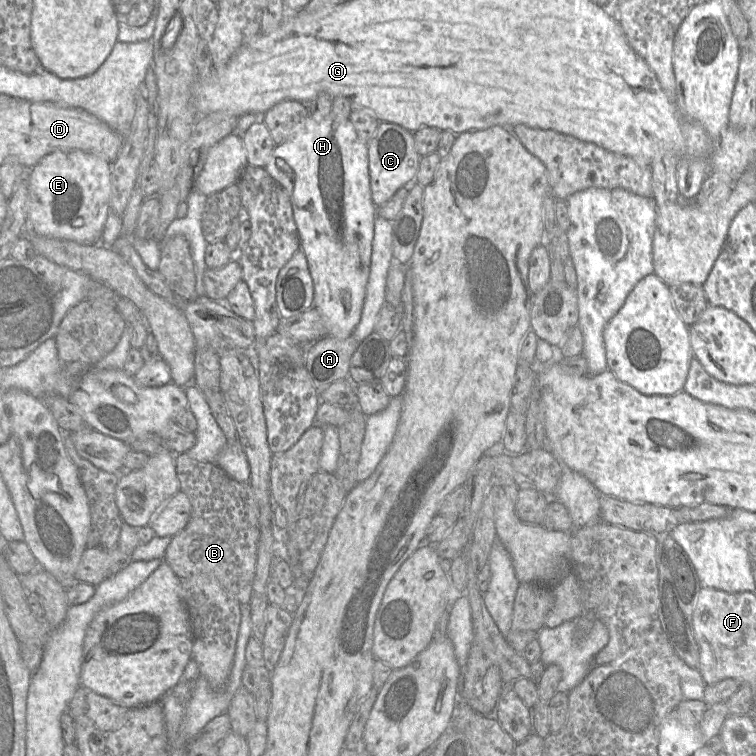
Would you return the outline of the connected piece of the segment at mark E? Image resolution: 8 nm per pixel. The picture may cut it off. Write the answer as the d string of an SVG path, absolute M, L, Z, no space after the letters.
M80 150L54 151L27 174L28 226L35 233L82 245L100 245L111 211L111 164Z

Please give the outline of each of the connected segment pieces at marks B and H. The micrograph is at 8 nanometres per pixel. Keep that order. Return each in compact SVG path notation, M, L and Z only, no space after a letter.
M187 452L175 455L180 490L191 504L190 520L171 538L164 555L179 579L193 576L214 578L240 604L250 602L259 547L259 506L250 483L231 478L216 463L190 458Z
M332 112L323 120L315 120L310 115L304 122L296 127L296 131L287 141L275 146L269 161L264 168L269 175L285 190L290 198L293 208L293 216L300 240L300 250L302 250L306 256L314 283L313 307L318 309L324 320L326 336L332 336L338 339L350 337L361 318L366 295L366 286L370 273L374 227L377 217L377 207L375 206L371 195L367 144L358 137L350 119L337 118Z

